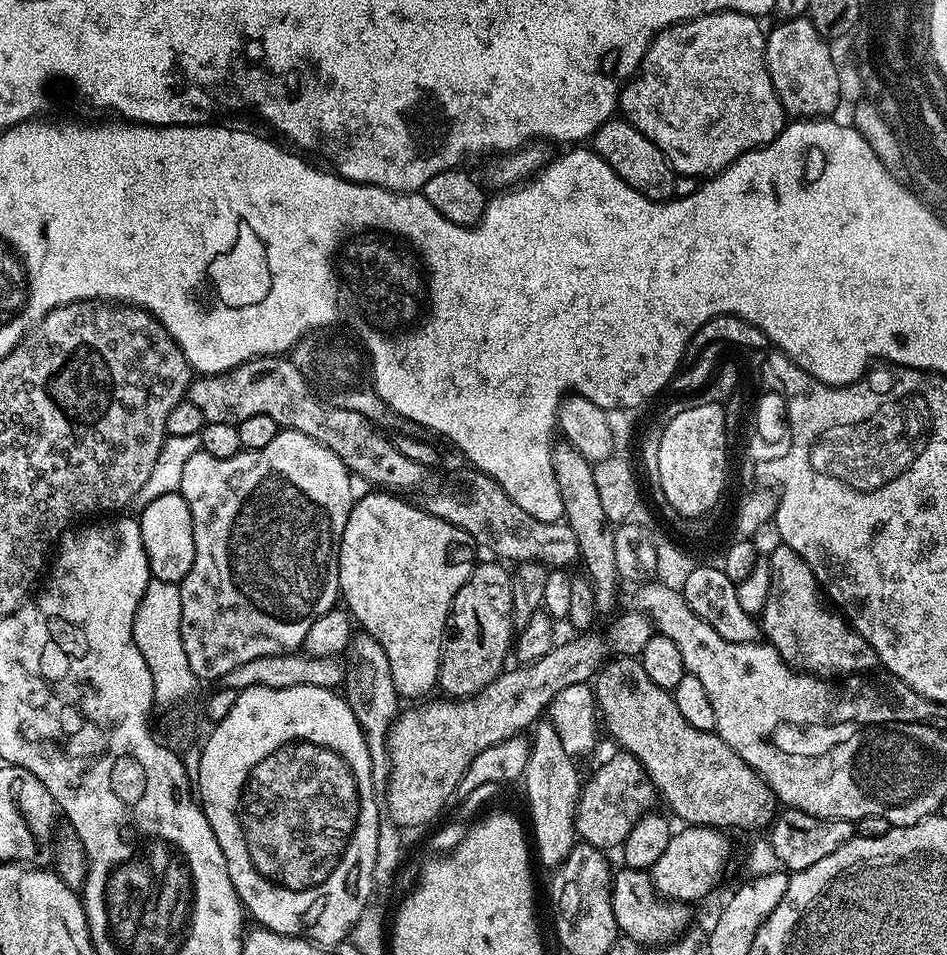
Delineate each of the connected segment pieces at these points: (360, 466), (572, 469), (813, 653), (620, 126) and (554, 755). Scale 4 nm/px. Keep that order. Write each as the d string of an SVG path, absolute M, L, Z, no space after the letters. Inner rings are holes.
M283 355L257 356L229 372L193 379L186 396L202 410L209 424L226 422L238 425L246 418L254 418L254 414L270 414L281 429L301 432L306 438L314 438L314 442L334 450L353 477L360 479L361 476L366 483L372 484L368 486L373 489L389 494L408 494L404 492L416 492L427 482L429 469L406 458L406 454L396 449L395 443L372 432L369 419L362 413L329 407L314 391L310 380L309 384L299 366L291 364Z
M560 442L552 449L552 465L558 478L558 494L562 494L564 507L563 519L574 530L574 538L578 542L579 563L584 563L583 575L594 590L594 602L597 613L615 613L616 591L622 588L614 558L614 525L608 521L602 511L602 502L598 499L598 488L594 486L593 465L577 454L567 442Z
M783 543L766 559L772 573L769 594L764 609L758 614L758 623L762 629L763 639L774 646L774 650L784 659L785 664L797 672L821 678L847 678L871 673L875 669L872 667L880 664L874 646L870 646L870 642L866 642L866 638L862 638L862 634L857 632L839 611L830 607L822 591L822 585L816 581L816 576L805 560Z
M623 118L607 120L592 135L590 148L612 167L614 174L618 174L618 178L622 178L622 182L626 182L631 188L638 190L638 194L642 194L646 199L661 202L673 199L672 191L678 175L676 169L668 161L666 154L662 154L662 150L658 150L658 146L654 146L654 142L650 142L650 138L643 136L627 120Z
M540 722L531 729L528 745L528 761L522 777L524 792L528 795L528 812L532 815L530 836L534 841L534 852L540 855L548 870L555 869L570 854L577 844L576 799L580 797L582 775L576 769L577 761L562 747L558 730L551 722Z

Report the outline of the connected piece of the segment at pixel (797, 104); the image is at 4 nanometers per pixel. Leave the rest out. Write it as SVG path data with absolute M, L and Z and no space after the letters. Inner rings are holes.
M807 15L780 20L773 32L767 33L764 57L774 90L785 113L792 118L828 118L840 104L842 87L835 70L831 46L813 26Z

